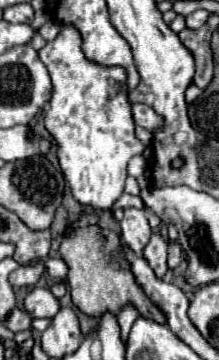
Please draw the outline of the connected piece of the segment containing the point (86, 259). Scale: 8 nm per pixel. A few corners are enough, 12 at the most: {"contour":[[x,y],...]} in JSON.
{"contour":[[118,224],[60,242],[72,302],[98,318],[134,304],[166,322],[122,256]]}

